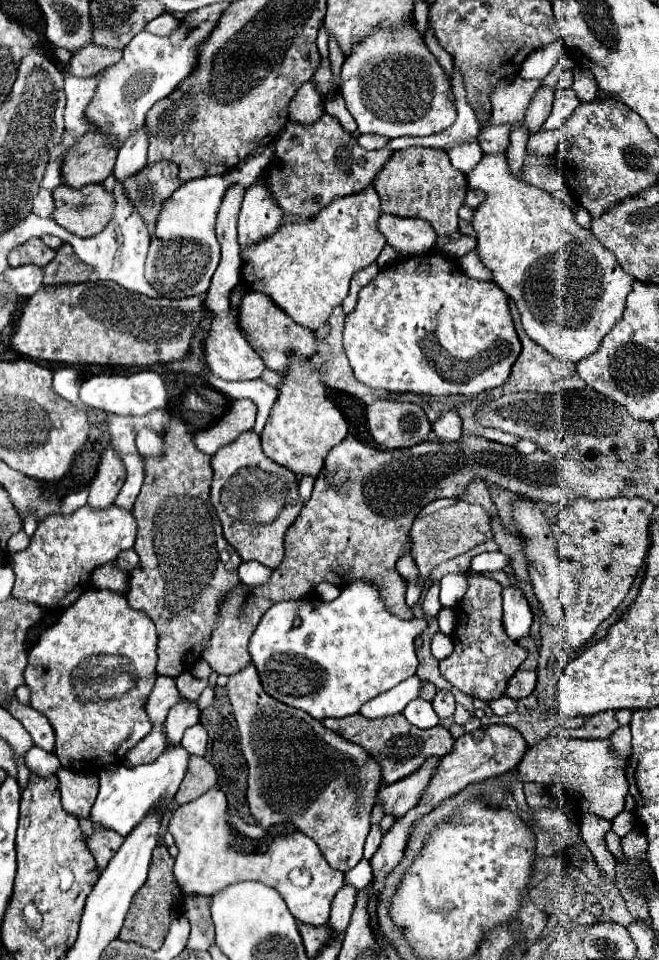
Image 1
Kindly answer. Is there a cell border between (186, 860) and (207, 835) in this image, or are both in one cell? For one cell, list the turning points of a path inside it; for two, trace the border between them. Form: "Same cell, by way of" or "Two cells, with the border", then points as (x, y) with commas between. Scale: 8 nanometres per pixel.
Same cell, by way of (198, 849)

